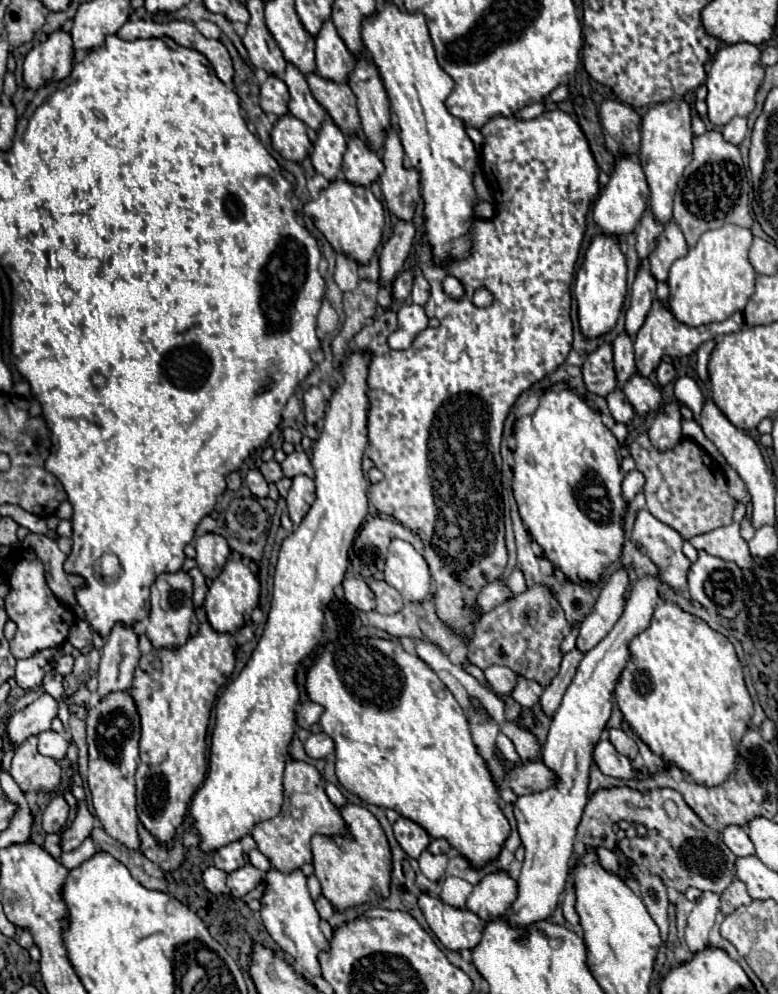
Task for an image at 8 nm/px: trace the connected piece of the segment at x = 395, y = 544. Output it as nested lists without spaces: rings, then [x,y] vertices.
[[[392,540],[384,568],[386,582],[396,588],[404,600],[422,602],[430,594],[430,570],[426,560],[410,542]]]

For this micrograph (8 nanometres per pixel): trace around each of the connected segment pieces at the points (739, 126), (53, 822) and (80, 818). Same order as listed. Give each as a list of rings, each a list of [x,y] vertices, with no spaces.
[[[732,118],[726,126],[724,126],[724,130],[722,130],[722,136],[724,136],[724,140],[728,140],[730,144],[736,144],[736,146],[740,146],[740,142],[744,140],[744,136],[746,136],[746,118]]]
[[[56,796],[52,798],[52,802],[48,804],[48,808],[44,810],[44,816],[42,816],[42,828],[46,832],[58,832],[66,820],[68,820],[68,812],[70,812],[70,806],[68,802],[64,800],[64,796]]]
[[[78,800],[76,818],[74,818],[74,822],[68,826],[68,830],[62,836],[62,850],[70,852],[70,850],[78,848],[84,842],[84,838],[90,836],[92,828],[94,828],[94,816],[90,814],[86,802]]]

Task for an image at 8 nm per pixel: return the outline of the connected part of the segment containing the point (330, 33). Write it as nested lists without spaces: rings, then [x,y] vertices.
[[[332,20],[324,22],[320,34],[316,36],[316,66],[318,74],[332,82],[348,82],[348,76],[352,74],[352,52],[338,36]]]

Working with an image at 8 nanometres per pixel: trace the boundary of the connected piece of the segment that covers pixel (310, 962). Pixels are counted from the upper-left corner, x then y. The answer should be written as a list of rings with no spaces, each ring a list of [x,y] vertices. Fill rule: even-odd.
[[[272,868],[270,872],[266,872],[264,880],[266,880],[266,892],[260,900],[262,902],[260,914],[268,934],[284,952],[288,952],[296,960],[296,964],[306,976],[312,976],[312,978],[322,976],[318,954],[324,952],[324,948],[328,948],[328,940],[320,932],[320,916],[316,912],[314,900],[310,898],[306,876],[302,874],[302,870],[282,874]]]

